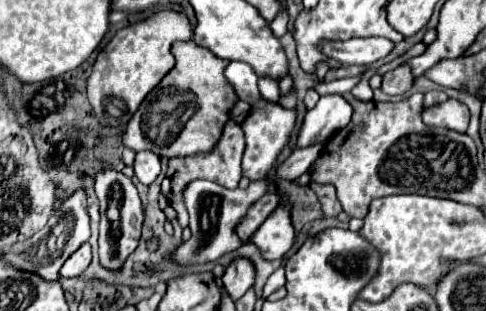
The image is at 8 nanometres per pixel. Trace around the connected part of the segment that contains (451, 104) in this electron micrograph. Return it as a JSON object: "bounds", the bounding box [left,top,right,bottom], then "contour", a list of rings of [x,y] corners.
{"bounds":[422,99,468,131],"contour":[[[448,99],[440,105],[432,105],[422,113],[422,119],[426,125],[432,127],[446,127],[454,131],[466,131],[468,127],[468,107],[456,99]]]}

